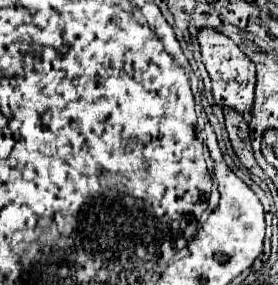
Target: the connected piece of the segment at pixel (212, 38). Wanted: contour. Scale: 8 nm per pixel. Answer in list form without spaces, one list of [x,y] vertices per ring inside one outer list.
[[[201,29],[199,31],[199,45],[201,45],[201,55],[203,55],[203,63],[209,71],[211,83],[213,83],[213,97],[215,103],[233,109],[233,99],[235,101],[235,109],[243,111],[249,103],[253,103],[255,99],[255,85],[257,85],[257,77],[255,77],[255,63],[249,61],[245,57],[245,53],[225,35],[213,31],[213,29]]]

